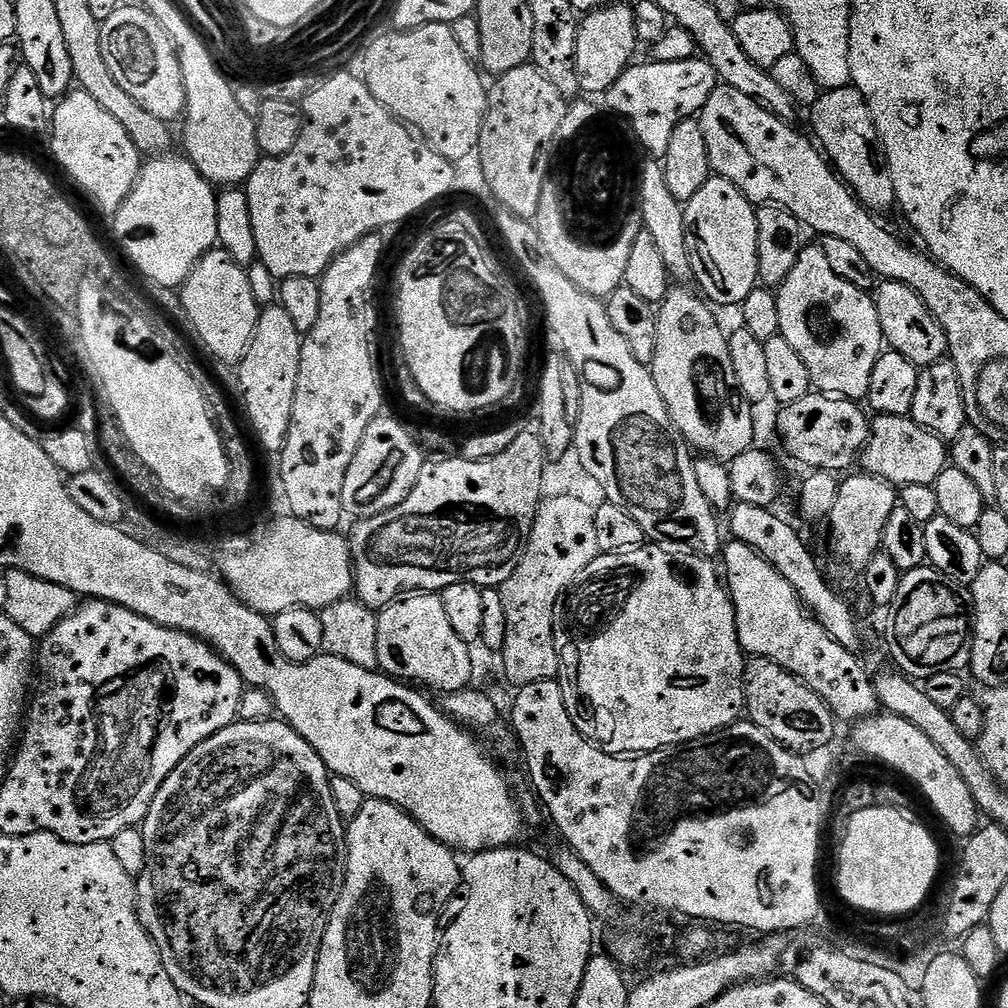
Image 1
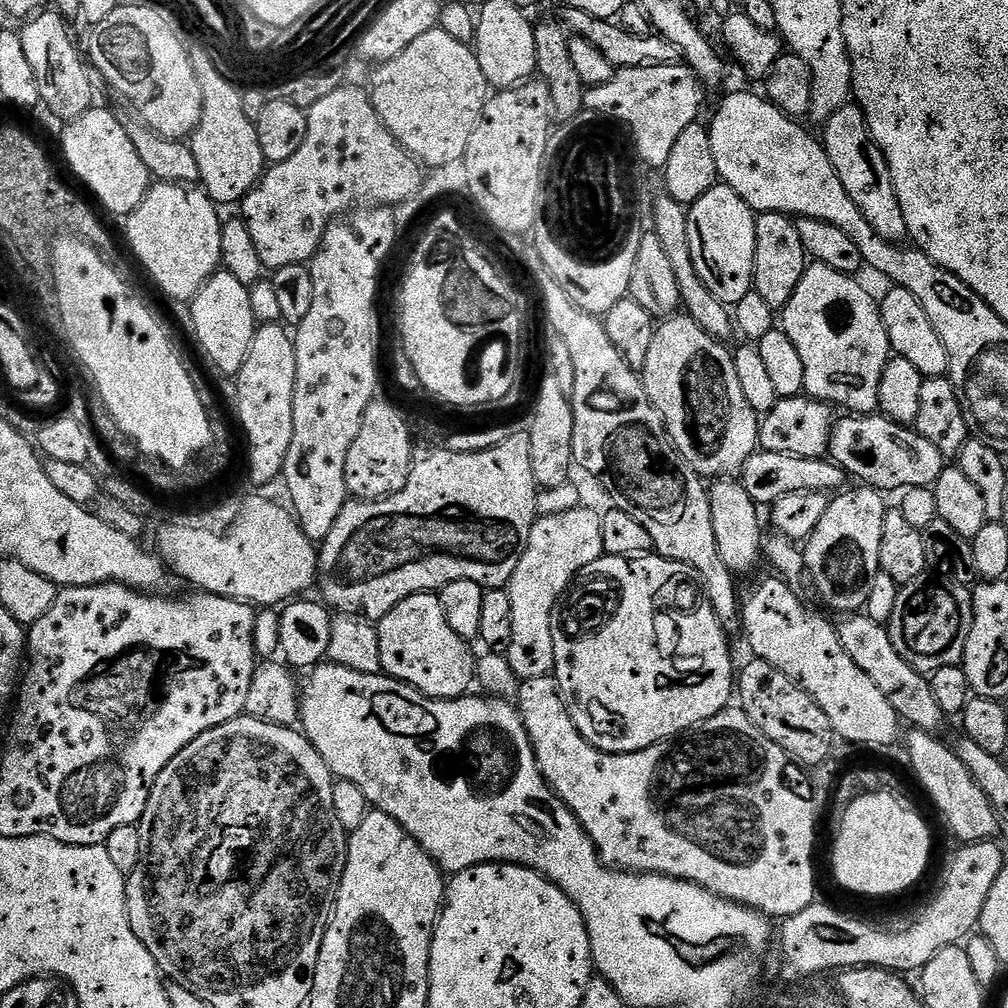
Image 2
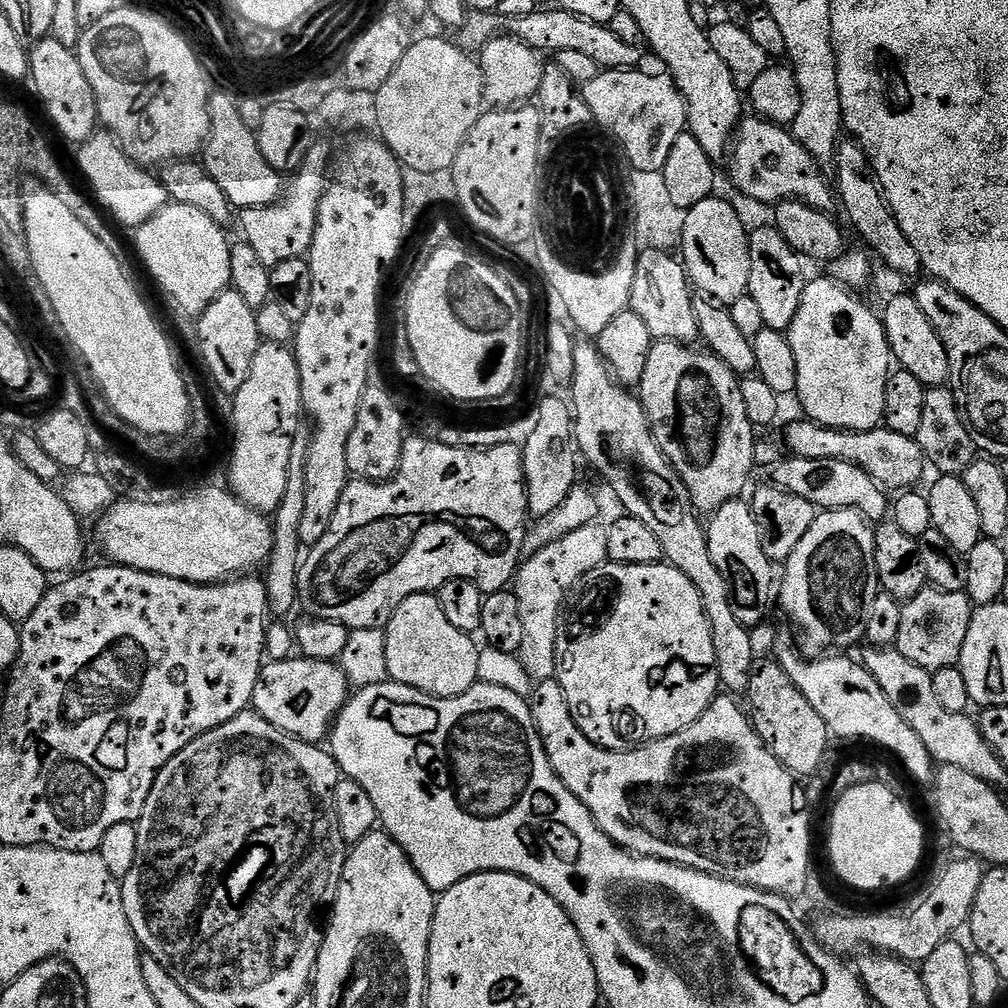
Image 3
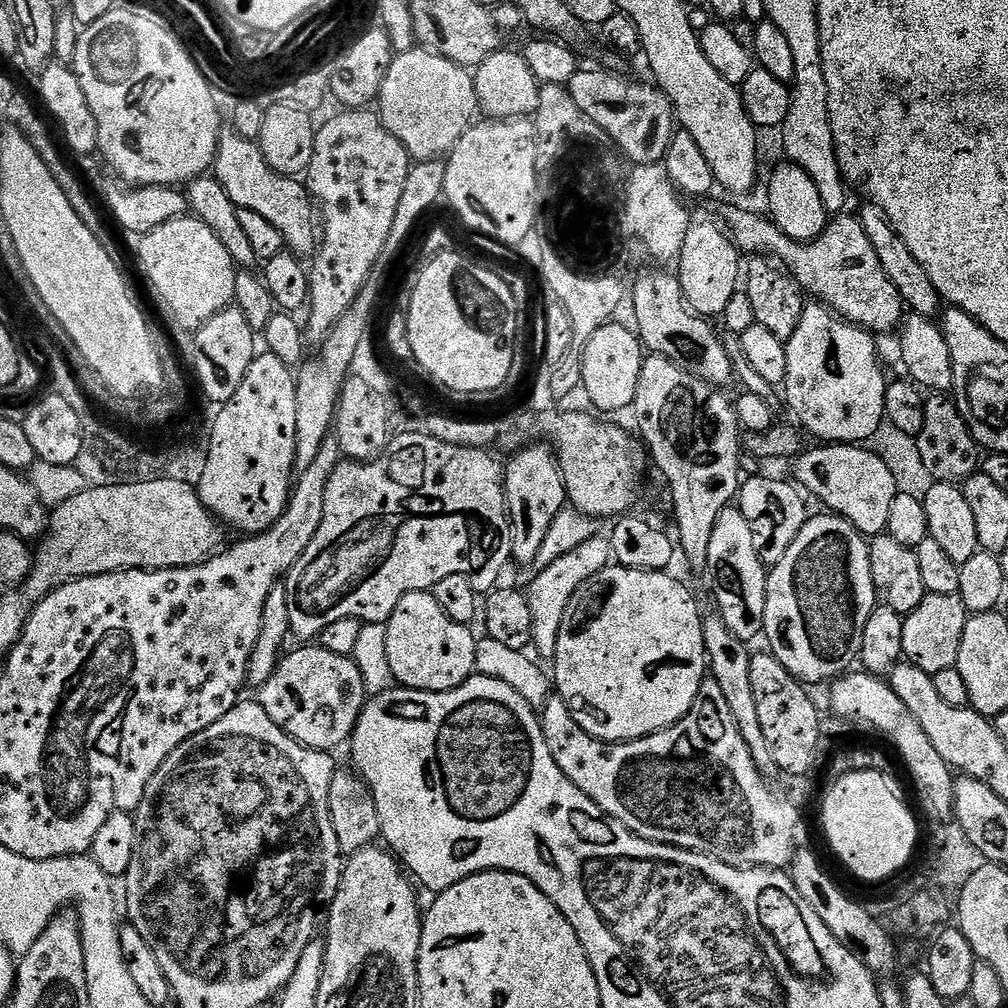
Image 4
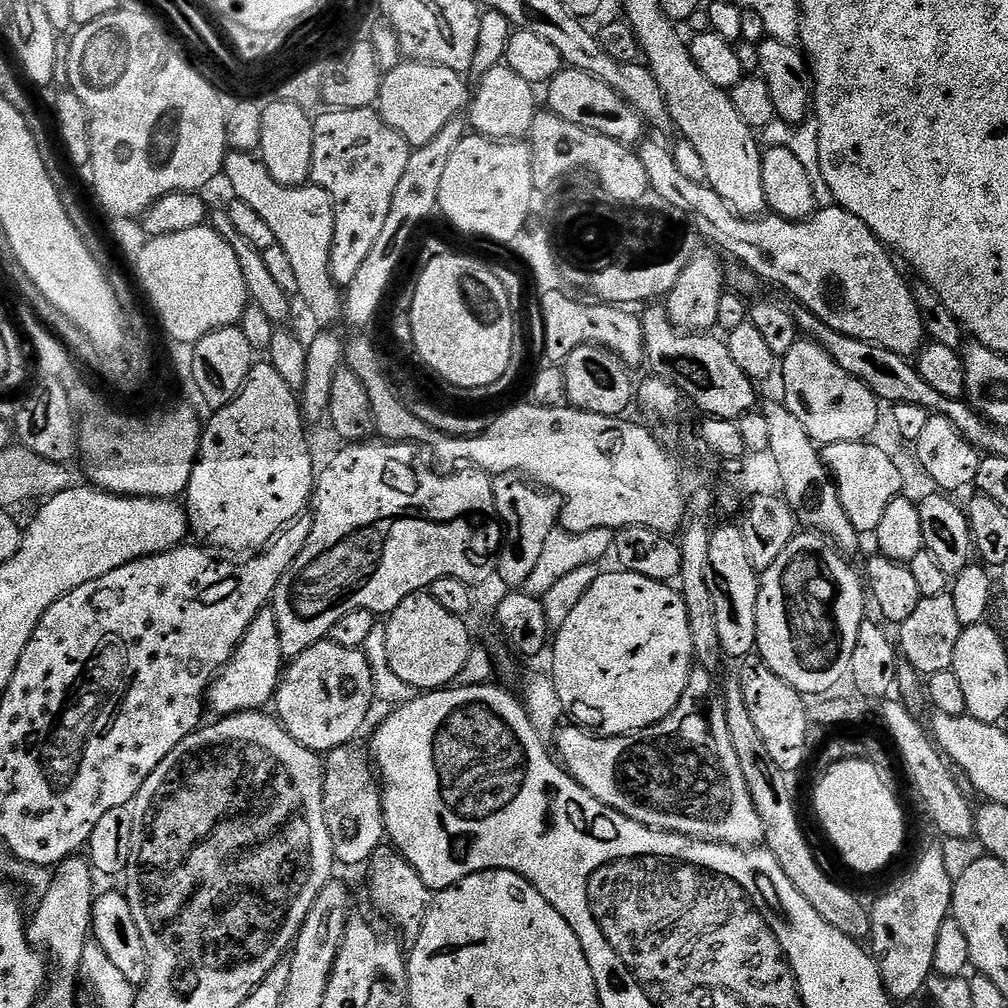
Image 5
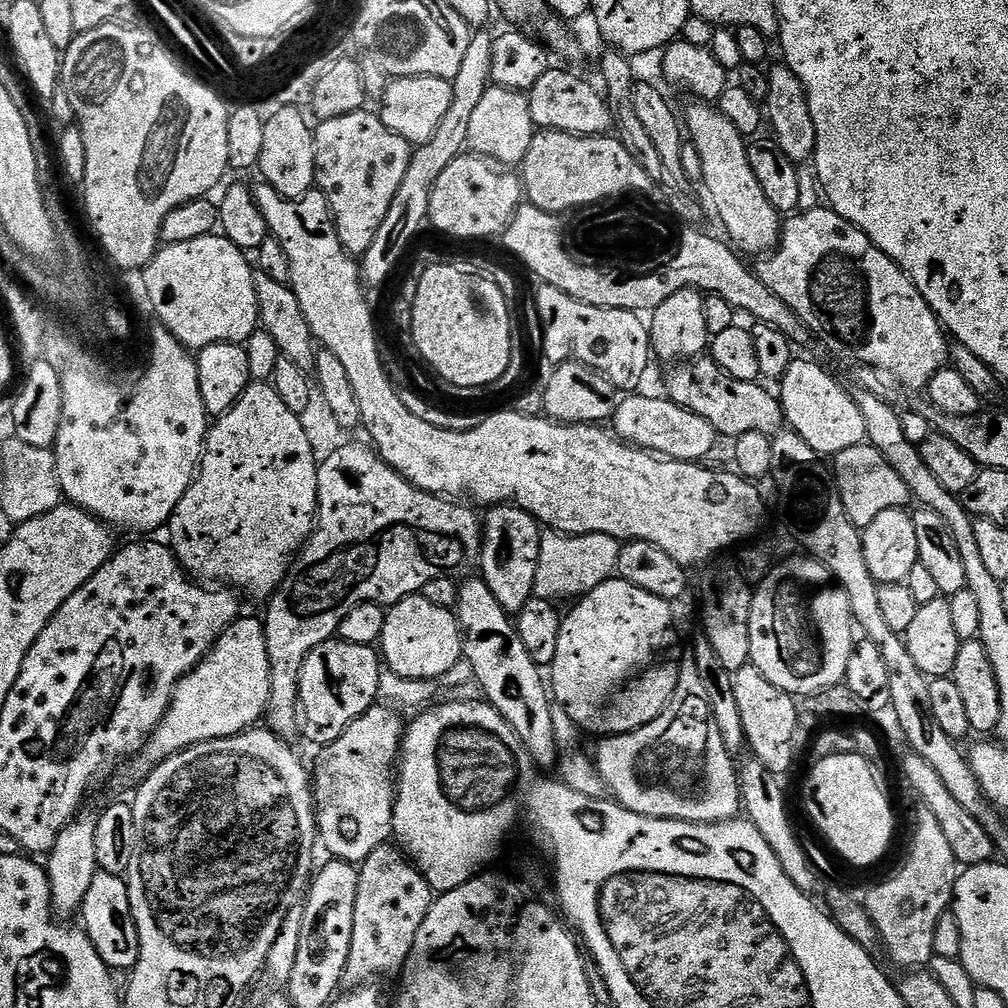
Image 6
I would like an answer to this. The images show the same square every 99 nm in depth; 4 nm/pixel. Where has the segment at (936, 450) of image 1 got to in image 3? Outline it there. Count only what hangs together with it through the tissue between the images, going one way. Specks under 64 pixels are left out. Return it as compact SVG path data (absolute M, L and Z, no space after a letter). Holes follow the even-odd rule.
M799 418L784 432L782 444L793 456L801 456L807 460L845 460L870 474L885 489L904 490L912 484L926 469L926 461L922 450L915 439L902 434L894 434L894 430L883 426L871 428L865 432L843 432L837 428L827 428L807 418Z

